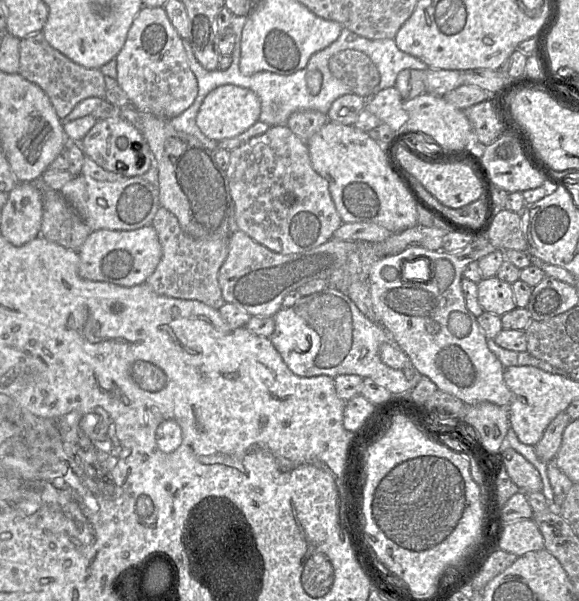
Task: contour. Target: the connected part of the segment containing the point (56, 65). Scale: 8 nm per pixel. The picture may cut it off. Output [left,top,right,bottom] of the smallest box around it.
[18,32,106,119]

